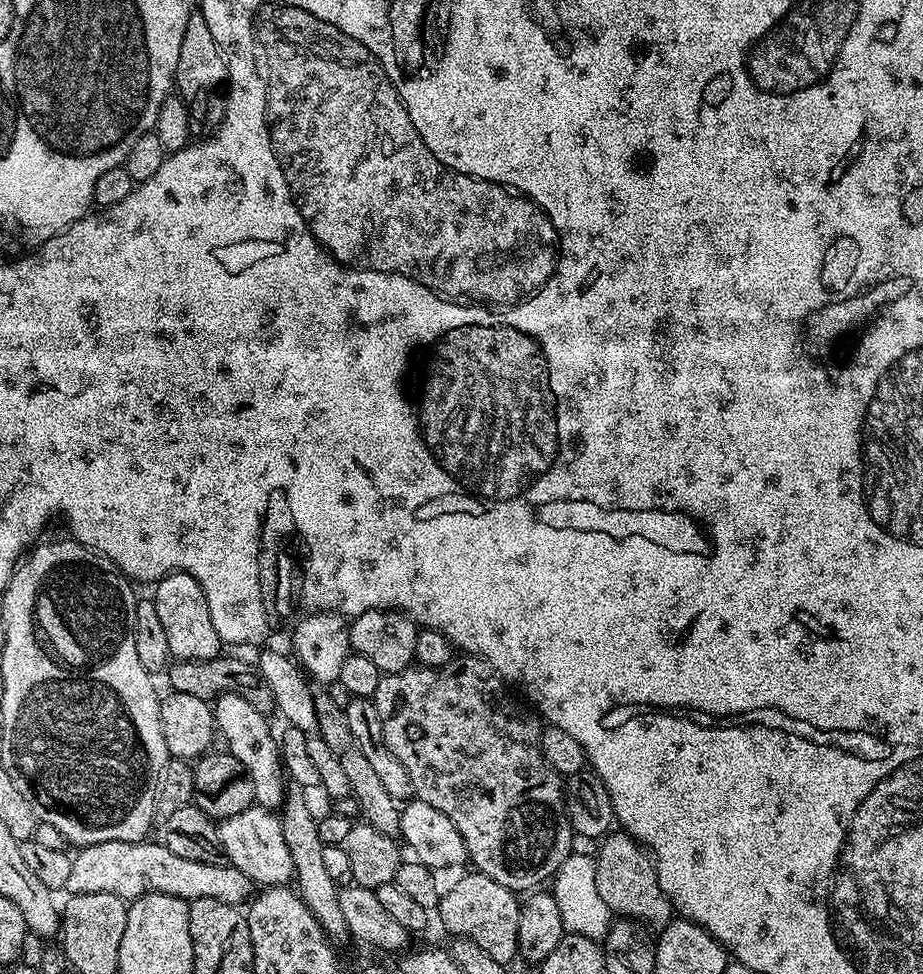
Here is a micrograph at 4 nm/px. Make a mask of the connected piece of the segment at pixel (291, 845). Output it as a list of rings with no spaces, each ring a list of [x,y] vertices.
[[[289,791],[285,795],[282,811],[279,813],[282,834],[286,838],[286,846],[290,850],[290,856],[294,862],[294,884],[300,897],[306,902],[310,912],[314,914],[314,918],[318,918],[320,929],[327,934],[328,939],[333,942],[348,940],[350,935],[339,905],[340,888],[325,869],[322,858],[325,844],[322,842],[322,838],[318,838],[317,817],[312,816],[307,802],[304,801],[304,796],[303,791]]]

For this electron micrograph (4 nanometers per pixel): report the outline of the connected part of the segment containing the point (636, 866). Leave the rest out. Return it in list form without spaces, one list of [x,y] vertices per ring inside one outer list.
[[[623,830],[613,831],[599,841],[600,853],[595,853],[599,897],[606,902],[612,914],[637,920],[653,933],[672,923],[674,909],[668,896],[660,889],[656,862],[633,836]]]

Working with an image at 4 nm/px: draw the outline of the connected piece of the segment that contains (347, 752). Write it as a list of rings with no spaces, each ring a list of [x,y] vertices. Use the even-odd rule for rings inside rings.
[[[327,690],[313,691],[312,696],[314,708],[317,711],[318,735],[326,742],[326,746],[330,746],[330,751],[335,754],[339,764],[344,767],[350,781],[351,795],[357,799],[360,807],[360,816],[370,826],[374,826],[374,830],[382,830],[382,834],[387,836],[399,837],[400,808],[397,801],[393,800],[390,794],[386,794],[386,786],[382,786],[378,773],[371,768],[370,761],[359,748],[358,738],[354,738],[354,734],[350,730],[350,722],[346,722],[344,705],[334,702],[334,698],[330,698]]]

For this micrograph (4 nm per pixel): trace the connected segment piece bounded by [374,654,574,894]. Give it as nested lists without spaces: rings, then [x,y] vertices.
[[[460,654],[441,668],[413,666],[401,672],[381,675],[374,699],[378,714],[382,718],[382,734],[386,734],[386,746],[390,746],[390,750],[394,750],[395,756],[398,757],[398,762],[406,766],[415,799],[434,806],[434,810],[442,810],[442,814],[446,814],[446,818],[450,818],[450,822],[458,826],[458,834],[462,834],[462,842],[466,842],[468,860],[475,871],[494,878],[494,882],[506,886],[511,892],[524,894],[529,890],[539,889],[543,885],[540,884],[543,880],[548,882],[553,879],[563,860],[573,851],[574,833],[564,805],[562,777],[548,765],[540,749],[541,721],[519,699],[516,701],[508,691],[509,685],[496,673],[494,666],[490,666],[490,662],[486,662],[481,656]]]

